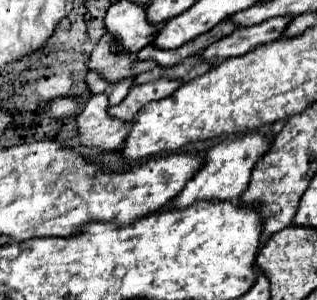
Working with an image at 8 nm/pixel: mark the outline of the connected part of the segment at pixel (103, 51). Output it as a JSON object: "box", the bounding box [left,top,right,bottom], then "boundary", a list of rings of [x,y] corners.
{"box":[87,34,155,82],"boundary":[[[103,34],[99,44],[89,56],[87,68],[101,74],[105,82],[121,82],[123,78],[135,78],[147,70],[155,68],[155,62],[139,62],[131,54],[113,54],[111,52],[111,34]]]}

